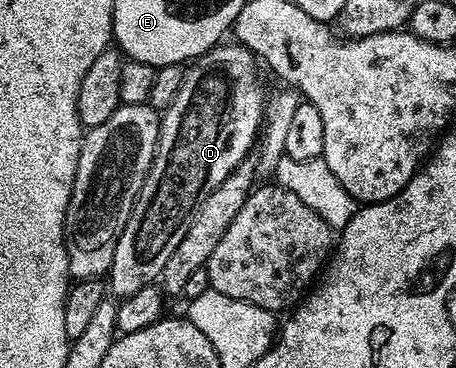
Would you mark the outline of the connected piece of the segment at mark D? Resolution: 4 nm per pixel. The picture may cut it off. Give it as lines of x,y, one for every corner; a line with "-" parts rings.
218,43
198,57
184,70
181,86
173,101
161,113
159,139
147,179
133,204
131,215
115,243
115,255
107,274
107,289
114,298
124,299
154,284
163,271
163,263
171,259
171,251
179,247
183,235
193,222
193,216
203,207
207,195
223,183
228,173
234,173
246,160
249,148
254,148
263,124
261,77
257,74
258,58
250,49
236,43

